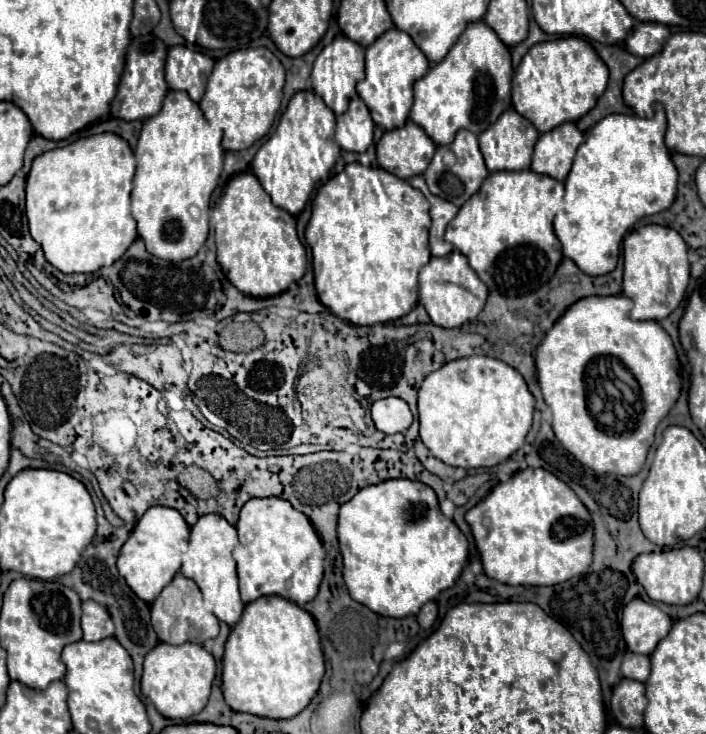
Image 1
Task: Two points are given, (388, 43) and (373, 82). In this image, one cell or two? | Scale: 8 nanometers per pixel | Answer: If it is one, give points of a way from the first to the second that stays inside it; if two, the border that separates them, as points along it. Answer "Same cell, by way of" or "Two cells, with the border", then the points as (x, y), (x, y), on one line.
Same cell, by way of (385, 66)

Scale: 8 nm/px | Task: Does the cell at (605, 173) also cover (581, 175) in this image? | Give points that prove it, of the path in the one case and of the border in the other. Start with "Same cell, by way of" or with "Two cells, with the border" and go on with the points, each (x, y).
Same cell, by way of (593, 176)

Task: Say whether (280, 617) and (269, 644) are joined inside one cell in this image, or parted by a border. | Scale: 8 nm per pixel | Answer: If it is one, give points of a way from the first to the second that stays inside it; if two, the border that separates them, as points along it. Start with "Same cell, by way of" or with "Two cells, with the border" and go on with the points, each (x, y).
Same cell, by way of (293, 639)

